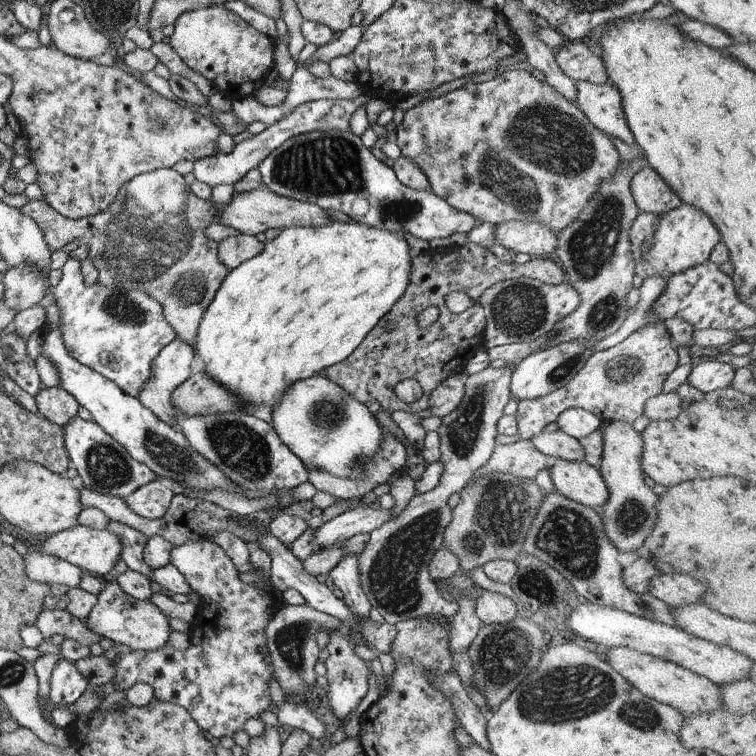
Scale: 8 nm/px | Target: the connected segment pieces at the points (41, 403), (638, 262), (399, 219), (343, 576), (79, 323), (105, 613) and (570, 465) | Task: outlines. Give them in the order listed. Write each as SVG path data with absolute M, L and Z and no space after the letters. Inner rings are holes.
M43 388L35 397L37 410L57 426L65 427L72 418L79 414L80 404L64 388Z
M683 203L665 214L641 212L630 228L630 242L635 263L635 274L644 279L658 276L666 280L686 268L694 268L709 260L714 246L721 242L720 232L714 228L710 218L690 204Z
M316 130L288 138L260 162L259 170L263 184L276 194L316 204L327 212L336 213L366 226L386 228L390 232L396 232L398 236L406 237L405 234L411 234L430 242L433 239L449 238L454 233L469 233L481 224L476 216L453 208L432 190L415 190L402 184L394 169L378 160L372 151L364 146L360 137L350 131Z
M346 554L327 576L332 578L332 582L342 591L343 600L348 604L348 608L352 608L352 612L358 618L368 618L372 605L360 584L360 554Z
M69 258L62 267L60 282L51 287L56 306L60 310L60 332L64 340L64 348L71 358L78 363L92 368L103 378L114 382L125 394L137 397L142 386L152 376L152 362L160 354L164 346L168 346L175 339L174 329L164 318L164 312L159 302L146 292L138 292L138 289L130 288L104 288L98 280L92 286L86 286L80 270L80 260Z
M114 580L106 581L104 590L97 597L98 604L92 608L90 616L85 620L92 632L128 646L132 650L153 651L168 644L172 633L169 619L152 601L132 598L129 594L125 594Z
M557 459L549 472L556 491L583 506L603 507L610 496L599 469L585 461Z

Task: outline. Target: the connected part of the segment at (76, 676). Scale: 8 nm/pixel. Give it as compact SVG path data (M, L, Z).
M61 657L52 670L50 701L56 707L66 707L86 692L90 682L78 672L76 664Z

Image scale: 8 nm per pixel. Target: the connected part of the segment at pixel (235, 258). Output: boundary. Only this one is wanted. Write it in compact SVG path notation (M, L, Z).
M234 234L218 243L218 260L234 270L239 264L258 256L264 250L264 242L254 235Z

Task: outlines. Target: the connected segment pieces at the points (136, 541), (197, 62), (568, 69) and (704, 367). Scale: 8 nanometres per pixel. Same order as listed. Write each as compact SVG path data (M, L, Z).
M110 520L107 529L122 540L122 554L120 554L120 558L126 562L128 568L141 572L146 578L152 580L150 578L152 576L152 568L143 559L143 552L149 538L142 532L134 530L130 526L126 526L126 524L114 522L114 520Z
M223 5L206 6L197 8L190 12L182 12L174 22L174 32L171 35L170 45L178 56L182 58L188 68L200 72L215 89L225 95L229 88L236 88L242 96L254 95L264 85L264 77L269 74L274 64L275 39L256 30L246 20L243 20L237 13L234 13Z
M585 40L573 41L564 48L558 48L554 56L564 75L574 83L586 81L598 86L609 83L604 60L600 54L592 52L590 46L586 46Z
M713 360L692 368L687 382L699 391L709 394L730 387L735 374L736 368L732 365Z

